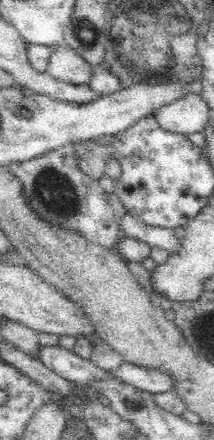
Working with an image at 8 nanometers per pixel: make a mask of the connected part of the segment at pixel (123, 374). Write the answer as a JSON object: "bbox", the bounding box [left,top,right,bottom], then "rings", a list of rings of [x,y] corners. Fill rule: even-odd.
{"bbox":[113,361,177,394],"rings":[[[124,361],[113,373],[125,383],[153,394],[173,391],[177,384],[177,377],[167,369],[141,366],[129,361]]]}

